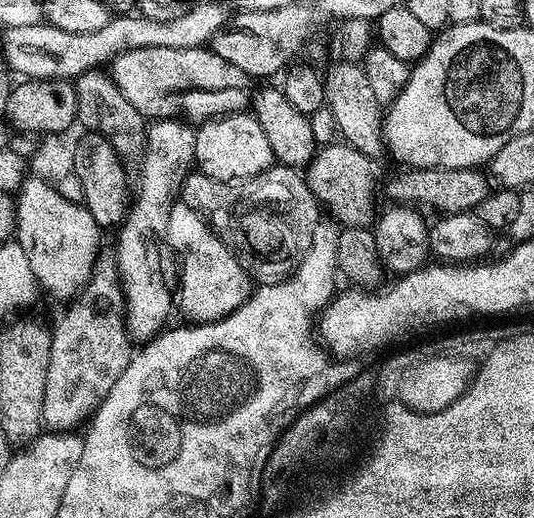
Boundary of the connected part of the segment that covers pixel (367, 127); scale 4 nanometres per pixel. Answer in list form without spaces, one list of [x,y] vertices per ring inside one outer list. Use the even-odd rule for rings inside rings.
[[[340,60],[330,72],[327,71],[326,108],[337,119],[337,127],[342,140],[366,157],[378,159],[385,153],[383,137],[383,122],[385,120],[385,106],[377,99],[376,93],[369,83],[369,75],[363,70],[362,64],[354,61]]]

